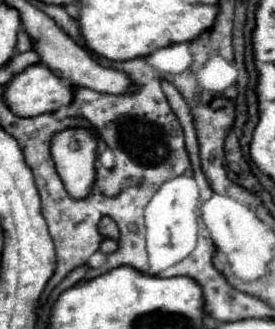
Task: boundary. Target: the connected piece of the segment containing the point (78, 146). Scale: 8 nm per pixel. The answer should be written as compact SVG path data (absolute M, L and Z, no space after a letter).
M86 129L62 131L62 135L54 135L52 151L68 193L74 199L86 197L94 183L96 139Z

